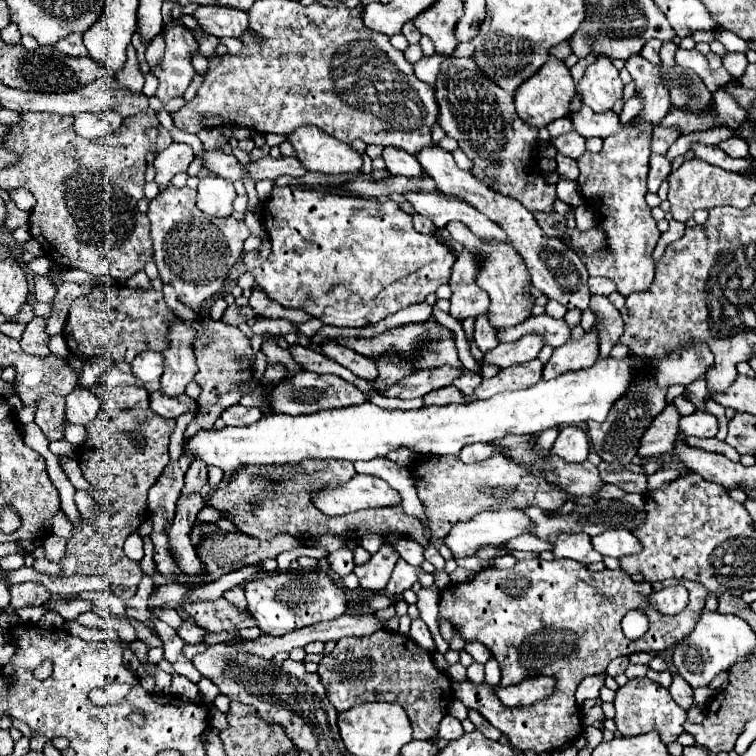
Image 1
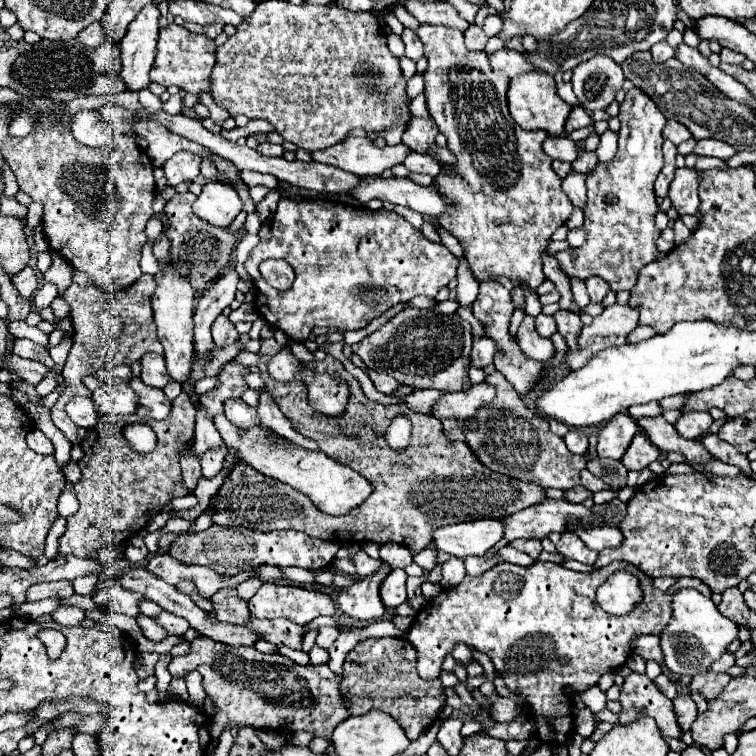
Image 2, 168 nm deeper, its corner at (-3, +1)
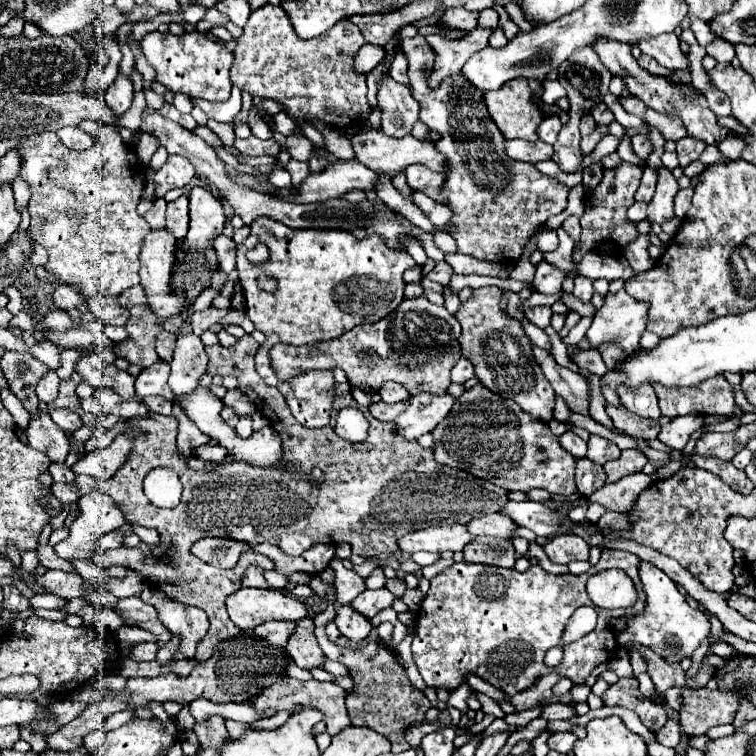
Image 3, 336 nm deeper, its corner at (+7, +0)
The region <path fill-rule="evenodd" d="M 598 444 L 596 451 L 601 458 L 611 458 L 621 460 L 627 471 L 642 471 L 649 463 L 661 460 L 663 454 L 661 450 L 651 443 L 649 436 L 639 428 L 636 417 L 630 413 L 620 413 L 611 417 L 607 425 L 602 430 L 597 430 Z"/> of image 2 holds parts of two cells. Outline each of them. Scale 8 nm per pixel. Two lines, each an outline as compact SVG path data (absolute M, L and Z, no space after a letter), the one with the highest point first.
M620 413L611 417L602 430L597 430L596 451L599 457L619 460L640 430L636 417L630 416L630 413Z
M640 430L637 431L627 452L620 460L627 471L642 471L649 463L661 460L662 456L661 450L651 443L649 436L644 431Z

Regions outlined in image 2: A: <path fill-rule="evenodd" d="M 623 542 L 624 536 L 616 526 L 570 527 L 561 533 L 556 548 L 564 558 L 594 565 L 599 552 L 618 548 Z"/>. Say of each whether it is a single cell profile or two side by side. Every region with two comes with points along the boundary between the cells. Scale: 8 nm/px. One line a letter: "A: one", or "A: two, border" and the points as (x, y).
A: two, border (567, 531), (571, 530), (588, 547), (598, 552)

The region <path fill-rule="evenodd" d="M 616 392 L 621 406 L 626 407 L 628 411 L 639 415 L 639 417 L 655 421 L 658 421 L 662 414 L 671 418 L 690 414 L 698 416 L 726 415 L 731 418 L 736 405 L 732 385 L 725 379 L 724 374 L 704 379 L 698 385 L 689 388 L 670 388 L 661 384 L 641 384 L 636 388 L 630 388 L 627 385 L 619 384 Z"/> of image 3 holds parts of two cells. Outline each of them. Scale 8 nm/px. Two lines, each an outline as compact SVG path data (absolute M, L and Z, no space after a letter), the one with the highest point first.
M724 374L700 381L689 388L670 388L652 384L661 413L675 418L684 415L733 416L735 408L732 385Z
M619 384L616 392L621 406L626 407L628 411L639 415L639 417L658 421L662 416L658 397L652 385L641 384L636 388L630 388L627 385Z

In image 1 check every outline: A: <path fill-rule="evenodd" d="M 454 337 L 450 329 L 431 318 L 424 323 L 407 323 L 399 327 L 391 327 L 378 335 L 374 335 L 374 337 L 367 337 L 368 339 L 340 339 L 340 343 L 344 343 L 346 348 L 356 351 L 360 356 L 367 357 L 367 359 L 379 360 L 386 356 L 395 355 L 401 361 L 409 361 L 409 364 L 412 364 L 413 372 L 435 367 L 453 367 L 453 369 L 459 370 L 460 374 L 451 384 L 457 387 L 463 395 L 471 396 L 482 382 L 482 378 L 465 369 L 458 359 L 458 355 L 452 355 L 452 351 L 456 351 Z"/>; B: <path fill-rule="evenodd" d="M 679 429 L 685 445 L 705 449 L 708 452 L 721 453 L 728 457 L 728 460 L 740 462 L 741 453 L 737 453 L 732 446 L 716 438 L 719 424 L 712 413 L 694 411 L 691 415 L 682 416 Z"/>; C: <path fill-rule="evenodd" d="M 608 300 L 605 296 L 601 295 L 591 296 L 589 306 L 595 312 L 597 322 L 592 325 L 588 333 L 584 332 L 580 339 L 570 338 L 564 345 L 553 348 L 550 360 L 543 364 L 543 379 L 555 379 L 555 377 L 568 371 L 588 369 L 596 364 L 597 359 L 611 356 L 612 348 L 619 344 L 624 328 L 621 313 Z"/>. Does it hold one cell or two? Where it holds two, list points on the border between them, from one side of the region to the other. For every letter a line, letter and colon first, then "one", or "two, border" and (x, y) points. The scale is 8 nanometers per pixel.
A: one
B: two, border (683, 437), (685, 435), (694, 435), (715, 438)
C: two, border (598, 321), (596, 330), (599, 357)

